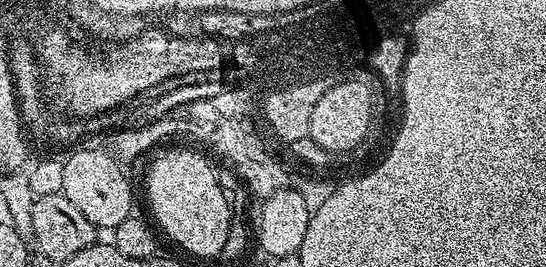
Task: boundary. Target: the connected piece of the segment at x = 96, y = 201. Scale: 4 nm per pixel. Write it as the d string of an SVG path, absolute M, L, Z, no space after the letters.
M96 147L80 150L73 150L69 154L73 155L63 160L62 193L82 212L82 217L86 217L86 221L93 223L97 229L115 229L134 211L132 187L124 176L125 168L111 154Z

